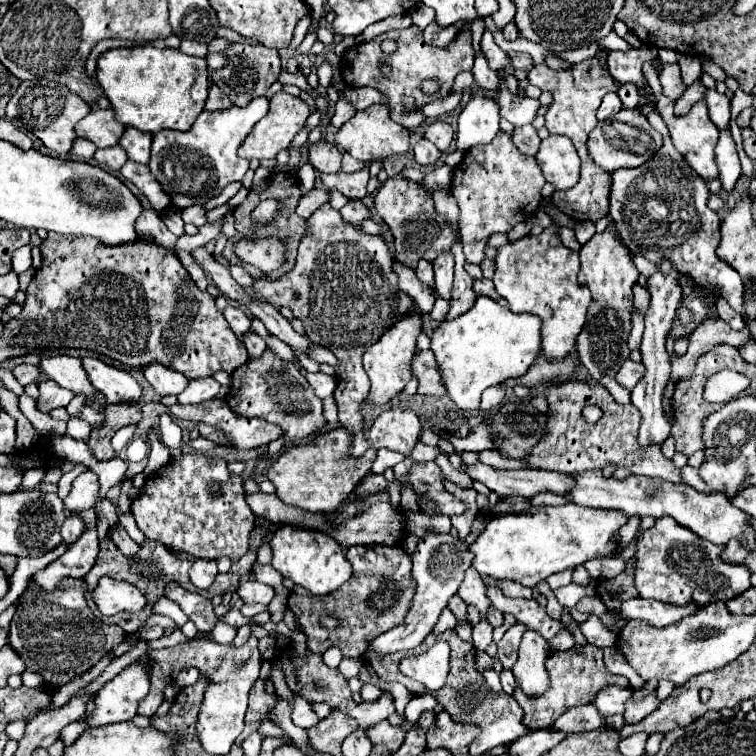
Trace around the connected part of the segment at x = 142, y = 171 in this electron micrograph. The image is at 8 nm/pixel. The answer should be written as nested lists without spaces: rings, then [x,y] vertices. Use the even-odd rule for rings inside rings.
[[[127,160],[123,164],[123,168],[119,170],[121,176],[129,182],[133,182],[151,202],[151,206],[157,210],[157,212],[165,212],[165,208],[171,206],[171,200],[167,200],[165,192],[161,190],[159,182],[155,182],[155,176],[151,176],[151,172],[147,170],[145,164],[137,164],[137,162],[131,162]]]

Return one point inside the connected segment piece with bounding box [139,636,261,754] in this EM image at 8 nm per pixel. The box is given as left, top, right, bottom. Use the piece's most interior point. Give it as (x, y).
(233, 671)

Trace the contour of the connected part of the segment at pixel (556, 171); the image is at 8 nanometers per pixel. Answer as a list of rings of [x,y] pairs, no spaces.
[[[549,136],[541,140],[541,148],[535,154],[541,172],[547,182],[557,190],[573,188],[579,182],[579,156],[573,142],[567,136]]]

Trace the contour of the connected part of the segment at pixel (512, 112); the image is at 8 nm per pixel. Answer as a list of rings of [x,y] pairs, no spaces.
[[[505,80],[501,82],[501,90],[499,90],[499,98],[497,98],[499,106],[501,106],[501,118],[509,120],[515,126],[523,126],[523,124],[531,124],[535,118],[535,112],[539,110],[539,100],[531,100],[527,96],[519,96],[507,90]]]

